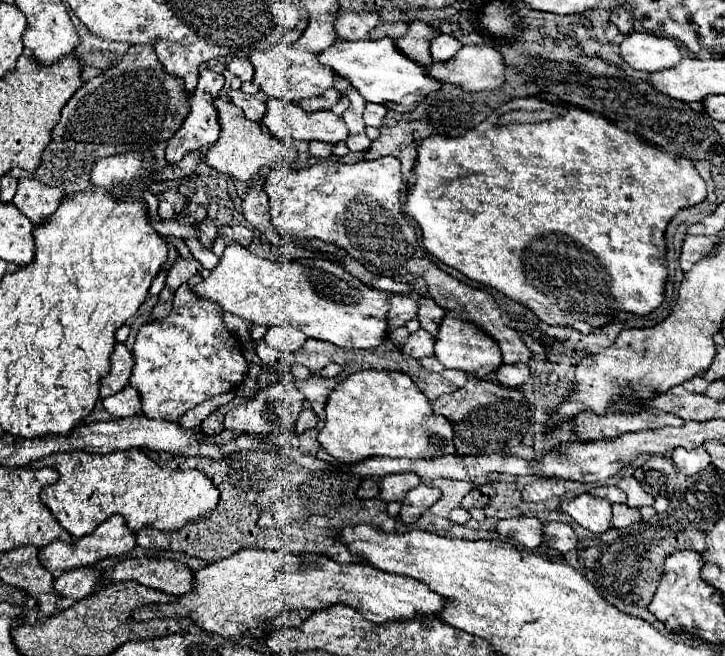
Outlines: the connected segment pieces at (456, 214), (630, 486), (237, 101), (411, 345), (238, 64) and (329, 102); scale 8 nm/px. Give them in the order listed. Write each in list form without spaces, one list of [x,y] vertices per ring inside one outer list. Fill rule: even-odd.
[[[565,107],[563,111],[559,111],[559,117],[541,123],[511,123],[499,127],[491,119],[485,119],[465,135],[455,139],[433,135],[419,145],[419,155],[413,171],[415,183],[405,199],[405,211],[419,223],[423,231],[423,247],[445,265],[461,271],[469,279],[489,285],[509,299],[529,307],[543,323],[561,327],[573,327],[577,321],[585,321],[589,325],[607,325],[617,315],[617,311],[647,315],[657,309],[663,303],[667,281],[663,241],[665,227],[679,209],[697,205],[705,199],[705,181],[690,159],[677,157],[663,147],[639,139],[635,133],[617,129],[605,117],[597,117],[591,111],[577,107]]]
[[[635,477],[621,479],[621,481],[617,483],[617,487],[627,493],[627,505],[629,505],[629,507],[639,509],[639,507],[643,507],[643,505],[653,505],[653,501],[655,501],[653,495],[649,495],[649,493],[643,491],[643,487],[637,483]]]
[[[229,89],[227,97],[229,97],[229,101],[231,101],[233,105],[237,105],[239,109],[243,109],[243,113],[245,113],[247,119],[251,119],[251,121],[255,121],[255,123],[261,123],[261,117],[263,117],[263,113],[265,113],[265,103],[261,101],[261,97],[247,95],[247,93],[243,93],[241,89],[237,89],[237,91],[235,91],[235,89]]]
[[[419,329],[417,333],[409,335],[407,343],[403,345],[403,351],[407,355],[411,355],[413,359],[421,359],[421,357],[431,357],[433,355],[433,335],[425,329]]]
[[[233,59],[227,65],[241,81],[251,81],[253,79],[253,65],[249,63],[249,59]]]
[[[331,87],[313,99],[301,99],[299,107],[303,107],[305,111],[321,111],[321,109],[331,109],[335,103],[339,103],[339,99],[341,99],[341,91]]]

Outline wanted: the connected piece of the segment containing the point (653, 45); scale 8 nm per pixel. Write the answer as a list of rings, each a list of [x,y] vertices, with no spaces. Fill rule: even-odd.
[[[631,31],[625,35],[619,45],[619,53],[627,65],[649,73],[677,67],[683,57],[681,47],[675,43],[675,39],[641,31]]]

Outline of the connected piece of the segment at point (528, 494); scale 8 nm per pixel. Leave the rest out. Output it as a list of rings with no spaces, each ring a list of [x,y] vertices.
[[[555,479],[547,481],[535,481],[523,487],[523,499],[525,501],[547,501],[551,497],[561,497],[563,495],[563,483]]]

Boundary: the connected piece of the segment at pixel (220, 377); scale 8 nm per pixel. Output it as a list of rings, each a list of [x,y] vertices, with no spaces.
[[[183,283],[175,291],[171,313],[161,321],[143,325],[133,347],[135,367],[129,383],[141,395],[141,411],[149,419],[177,421],[189,409],[207,399],[233,391],[247,373],[239,341],[221,321],[221,305],[209,299],[195,299]]]

